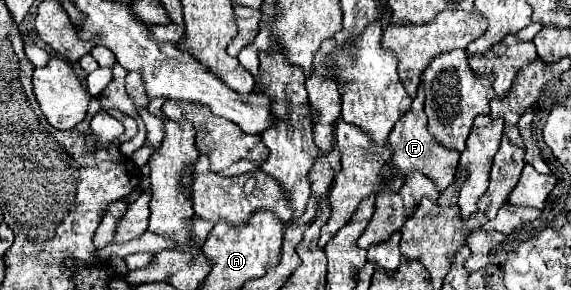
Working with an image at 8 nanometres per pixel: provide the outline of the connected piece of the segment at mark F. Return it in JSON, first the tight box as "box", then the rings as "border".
{"box":[380,88,458,190],"border":[[[418,88],[418,96],[412,100],[408,112],[404,114],[404,118],[400,118],[400,122],[396,122],[394,130],[388,136],[388,142],[394,148],[394,154],[390,158],[390,162],[382,168],[380,178],[384,180],[386,186],[390,186],[392,190],[400,190],[400,186],[406,180],[406,174],[410,170],[420,170],[422,174],[426,174],[428,178],[432,178],[436,182],[436,186],[442,190],[446,190],[456,174],[458,168],[458,158],[456,158],[456,150],[448,150],[444,146],[440,146],[440,142],[436,142],[436,138],[430,134],[428,130],[428,118],[424,114],[424,88]]]}

